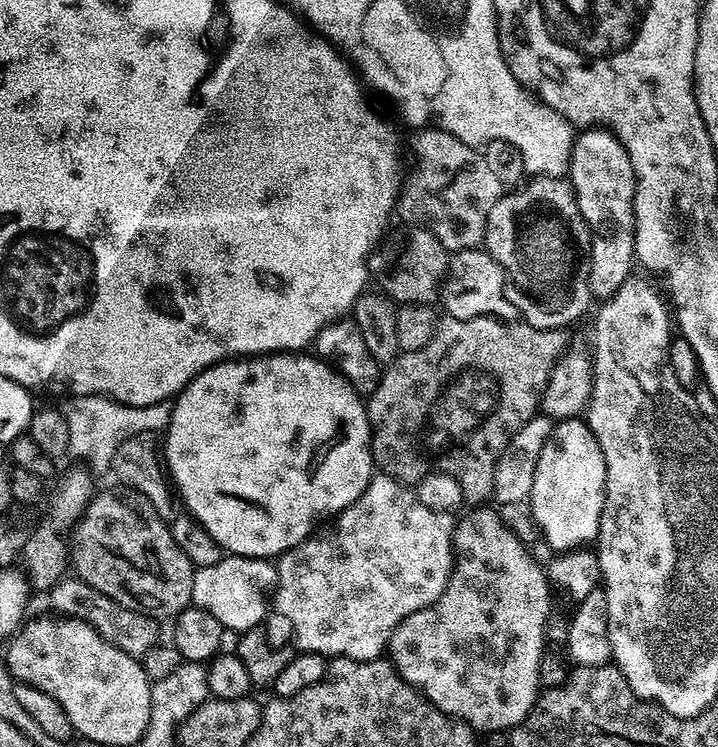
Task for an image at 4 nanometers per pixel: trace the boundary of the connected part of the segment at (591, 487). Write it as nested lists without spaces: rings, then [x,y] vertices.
[[[580,418],[559,421],[546,438],[542,454],[538,454],[530,497],[532,516],[545,542],[556,548],[552,550],[571,550],[595,541],[604,509],[605,486],[606,462],[590,426]]]

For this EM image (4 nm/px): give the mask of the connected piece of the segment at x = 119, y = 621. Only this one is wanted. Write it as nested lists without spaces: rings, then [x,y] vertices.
[[[65,578],[51,588],[50,596],[52,596],[53,613],[86,622],[94,630],[98,630],[102,638],[106,638],[111,644],[131,656],[143,658],[161,639],[160,628],[156,625],[159,624],[157,617],[128,604],[114,602],[114,598],[94,590],[85,580]]]

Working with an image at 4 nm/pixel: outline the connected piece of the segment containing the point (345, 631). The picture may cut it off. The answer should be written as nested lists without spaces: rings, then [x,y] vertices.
[[[376,474],[373,475],[372,480],[360,497],[350,507],[343,508],[329,524],[332,524],[329,528],[321,527],[301,544],[294,546],[289,552],[284,552],[278,557],[276,583],[274,585],[276,604],[280,607],[281,614],[288,619],[289,626],[292,627],[292,636],[296,639],[297,644],[295,647],[299,651],[313,652],[325,658],[345,656],[351,660],[381,659],[382,653],[388,647],[388,640],[392,637],[392,632],[396,627],[410,614],[414,614],[418,610],[433,604],[444,593],[444,588],[448,585],[448,579],[452,576],[452,565],[454,563],[452,554],[453,513],[429,510],[427,506],[422,506],[422,502],[418,502],[415,491],[409,485],[389,476]]]

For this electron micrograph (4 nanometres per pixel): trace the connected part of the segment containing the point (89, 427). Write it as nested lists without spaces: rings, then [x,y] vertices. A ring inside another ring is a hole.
[[[69,395],[63,400],[60,409],[70,433],[69,453],[73,457],[88,458],[91,462],[89,465],[95,471],[106,473],[111,469],[113,458],[122,442],[138,433],[161,433],[167,429],[169,418],[172,417],[172,404],[169,401],[132,407],[108,396]]]

